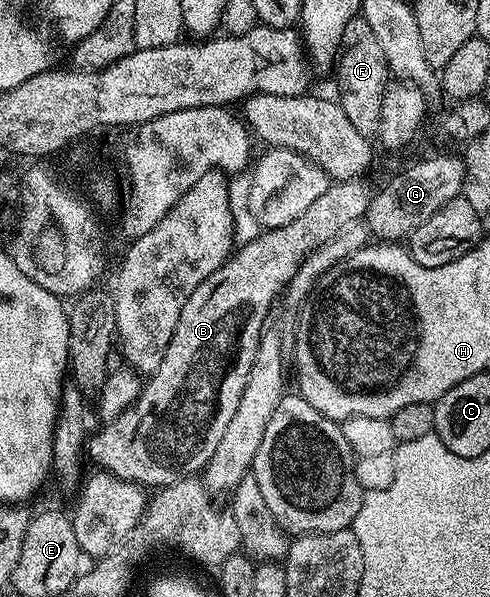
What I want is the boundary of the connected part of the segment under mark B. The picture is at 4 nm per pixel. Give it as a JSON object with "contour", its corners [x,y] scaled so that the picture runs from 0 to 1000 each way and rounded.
{"contour":[[[737,298],[671,307],[665,325],[651,328],[624,358],[600,365],[600,372],[582,382],[551,382],[533,387],[516,402],[496,404],[449,449],[410,472],[371,516],[331,610],[292,638],[284,667],[247,697],[218,705],[206,724],[186,725],[176,764],[198,777],[198,786],[296,819],[324,821],[365,804],[398,799],[422,782],[486,682],[510,613],[522,598],[531,559],[543,549],[539,534],[547,529],[547,514],[573,501],[596,461],[641,417],[657,412],[657,405],[673,405],[698,379],[710,379],[749,357],[763,315],[747,303]]]}

